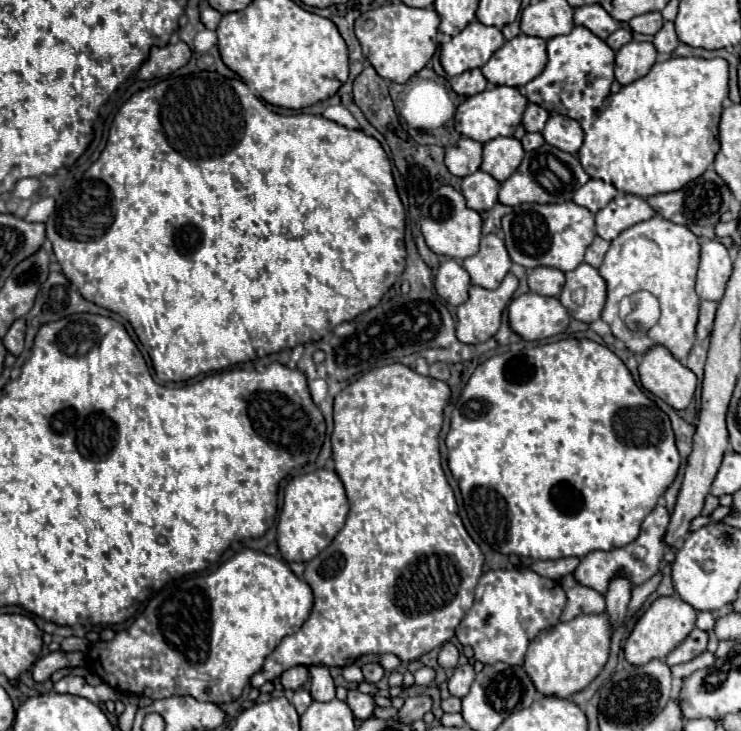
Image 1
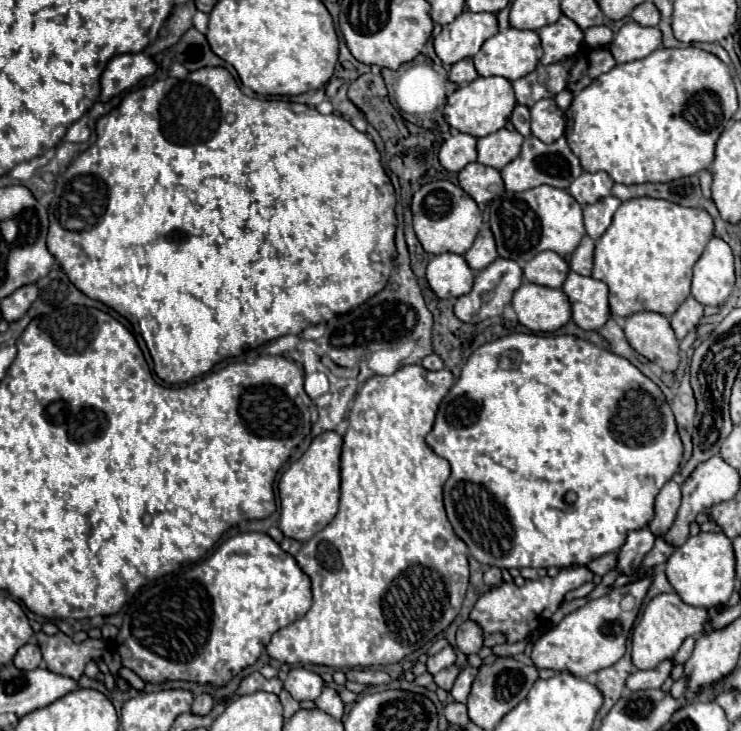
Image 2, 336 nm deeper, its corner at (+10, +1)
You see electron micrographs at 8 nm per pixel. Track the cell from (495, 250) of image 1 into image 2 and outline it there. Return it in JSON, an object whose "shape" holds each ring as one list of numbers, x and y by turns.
{"shape":[[485,226,479,230,475,244,465,252,465,260,469,264,469,268,473,270,483,270,487,268,493,260,497,258,497,250,495,250,495,240,491,230]]}

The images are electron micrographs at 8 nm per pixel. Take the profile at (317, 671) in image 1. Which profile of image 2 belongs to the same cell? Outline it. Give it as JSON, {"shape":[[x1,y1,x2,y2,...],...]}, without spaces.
{"shape":[[293,668,287,676,287,680,283,682,283,688,295,698,295,700,315,700,321,690,323,690,325,682,321,680,319,674,305,670,305,668]]}

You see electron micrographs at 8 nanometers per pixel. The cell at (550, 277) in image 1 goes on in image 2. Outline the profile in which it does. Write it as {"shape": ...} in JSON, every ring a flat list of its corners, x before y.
{"shape":[[541,252,523,268,523,276,527,282,547,288,561,288,567,278,567,272,569,264,555,252]]}

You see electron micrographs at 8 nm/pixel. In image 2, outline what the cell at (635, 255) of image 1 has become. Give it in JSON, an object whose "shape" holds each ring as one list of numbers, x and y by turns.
{"shape":[[631,198,615,212,611,226,595,244,593,278,609,286,609,310,629,318,633,312,673,316,691,294,691,268,713,236,713,220,701,208,685,208,657,198]]}

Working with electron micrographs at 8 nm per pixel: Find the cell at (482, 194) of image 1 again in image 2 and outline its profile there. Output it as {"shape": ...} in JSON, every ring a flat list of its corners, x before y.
{"shape":[[479,162,467,164,459,172,459,186,477,202,485,204,495,194,503,192,503,180,499,176,499,170,491,166,483,166]]}

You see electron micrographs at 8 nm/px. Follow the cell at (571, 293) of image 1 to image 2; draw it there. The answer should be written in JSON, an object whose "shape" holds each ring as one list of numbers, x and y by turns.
{"shape":[[569,272,561,288,571,302,571,316,583,330,599,330,609,318,607,286,601,280]]}

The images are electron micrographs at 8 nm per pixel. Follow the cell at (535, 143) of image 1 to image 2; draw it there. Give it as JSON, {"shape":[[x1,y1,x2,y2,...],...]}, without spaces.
{"shape":[[515,106,513,114,511,114,511,124,515,126,515,130,521,134,521,136,529,136,531,130,529,130,529,108,527,106]]}

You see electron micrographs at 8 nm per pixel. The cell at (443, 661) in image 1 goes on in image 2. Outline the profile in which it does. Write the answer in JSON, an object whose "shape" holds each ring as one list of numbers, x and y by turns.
{"shape":[[467,620,459,626,457,630,457,636,455,636,455,646,463,652,463,654,477,654,483,646,483,634,481,634,481,628]]}

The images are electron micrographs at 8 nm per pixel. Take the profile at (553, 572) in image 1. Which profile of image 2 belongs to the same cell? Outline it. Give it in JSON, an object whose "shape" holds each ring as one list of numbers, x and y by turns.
{"shape":[[609,552,609,554,605,554,605,556,599,556,597,560,591,560,591,562,587,564,587,568,589,568,593,574,603,576,603,574,607,574,609,570,613,570,615,564,617,564,617,554,615,554,615,552]]}

